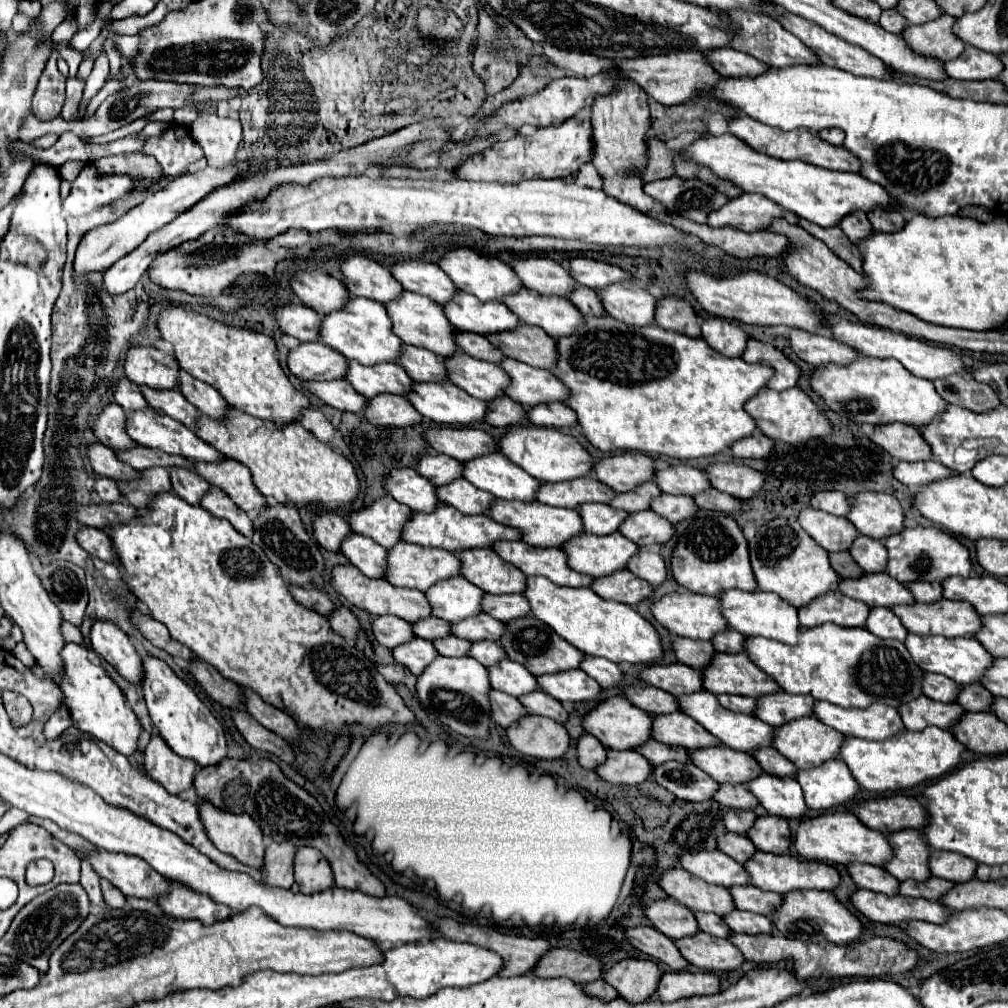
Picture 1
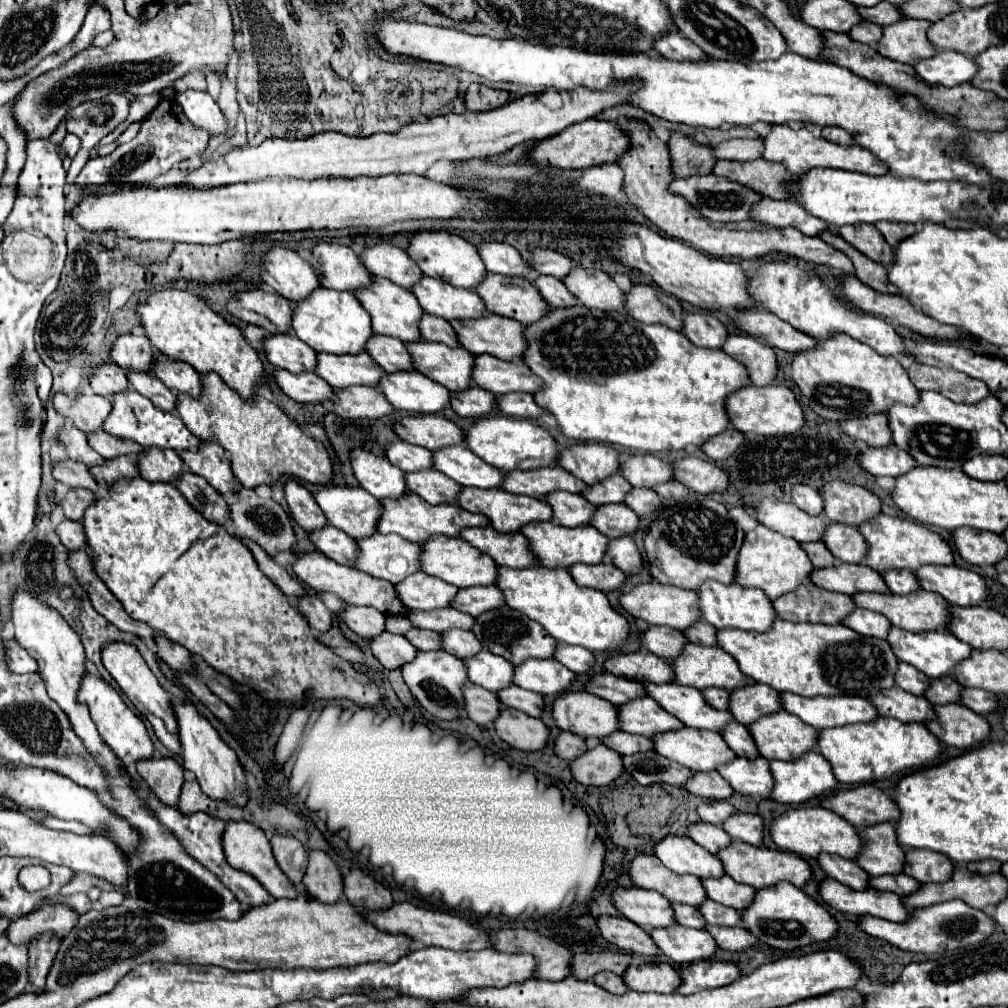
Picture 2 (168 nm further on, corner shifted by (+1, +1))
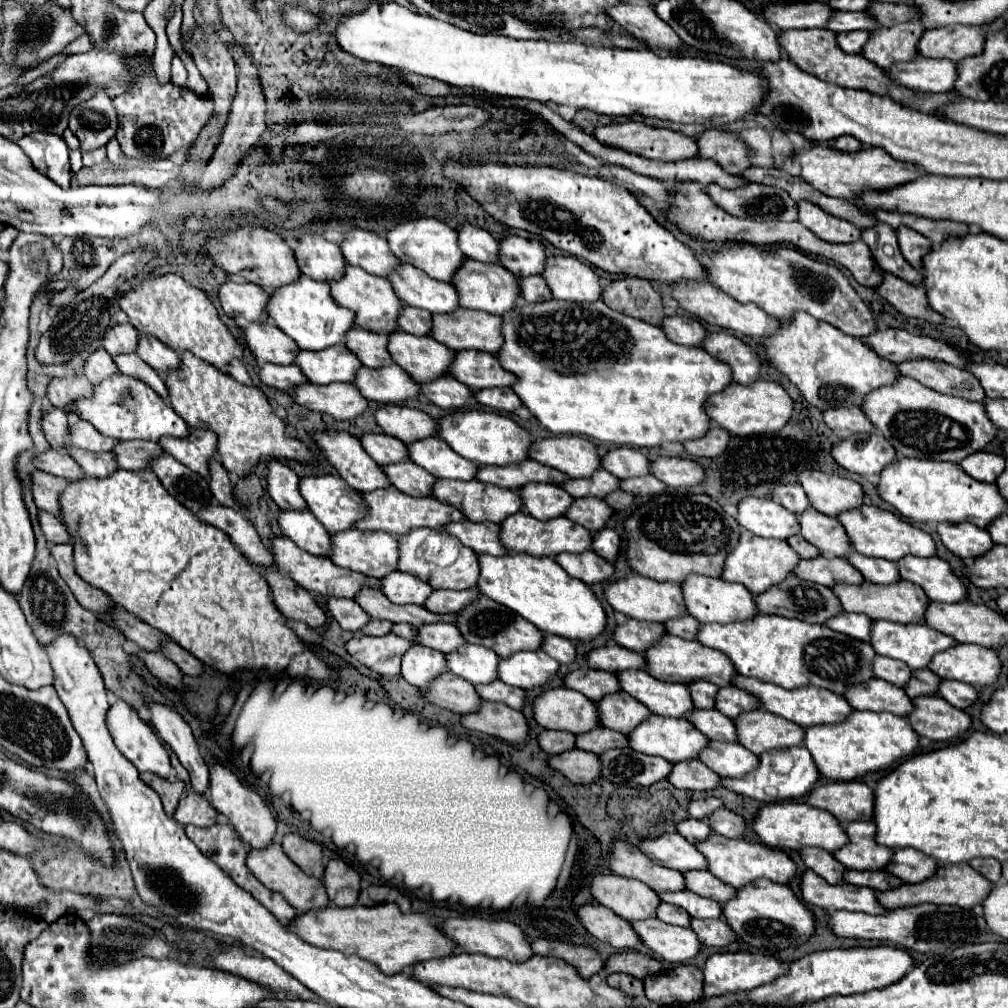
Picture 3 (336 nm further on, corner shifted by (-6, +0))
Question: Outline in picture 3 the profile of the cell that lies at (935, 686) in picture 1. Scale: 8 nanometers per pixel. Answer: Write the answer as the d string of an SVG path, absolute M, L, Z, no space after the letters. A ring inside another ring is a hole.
M876 655L874 663L872 663L872 673L874 673L874 677L884 679L884 681L898 685L898 687L904 687L908 683L908 679L912 677L910 667L906 667L904 663L896 661L896 659L888 659L882 655Z

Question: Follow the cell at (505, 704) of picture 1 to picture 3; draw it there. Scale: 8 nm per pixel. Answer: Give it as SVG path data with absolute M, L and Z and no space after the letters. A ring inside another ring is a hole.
M452 673L438 675L430 683L430 687L422 689L422 697L436 707L442 707L460 715L476 711L482 703L478 699L478 693L474 691L474 685Z

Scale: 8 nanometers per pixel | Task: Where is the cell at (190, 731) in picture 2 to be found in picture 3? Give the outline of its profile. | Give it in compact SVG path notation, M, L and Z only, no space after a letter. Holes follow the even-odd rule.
M210 761L210 801L212 801L212 807L226 815L230 825L234 827L238 839L250 847L250 849L264 849L268 845L274 843L274 835L276 835L276 819L272 817L270 809L266 807L266 803L262 801L262 797L240 783L240 779L224 765L216 763L216 761Z

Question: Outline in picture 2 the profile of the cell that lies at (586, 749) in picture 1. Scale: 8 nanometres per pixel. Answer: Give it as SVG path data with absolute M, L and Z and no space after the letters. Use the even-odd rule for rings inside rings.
M561 732L555 740L555 754L567 762L579 758L581 754L585 754L585 750L587 750L585 738L575 736L573 732Z

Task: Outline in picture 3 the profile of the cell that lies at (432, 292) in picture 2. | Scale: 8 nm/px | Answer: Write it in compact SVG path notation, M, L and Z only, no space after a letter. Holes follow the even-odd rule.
M400 263L386 277L402 303L426 309L430 313L448 313L458 309L458 293L450 283L428 277L410 263Z

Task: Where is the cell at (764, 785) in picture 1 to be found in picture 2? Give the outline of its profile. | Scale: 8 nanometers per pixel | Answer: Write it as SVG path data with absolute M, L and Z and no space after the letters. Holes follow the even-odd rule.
M737 756L735 762L721 766L719 774L739 794L769 800L769 794L773 792L773 778L769 774L769 760L765 760L761 756L757 760L747 760L747 758Z

